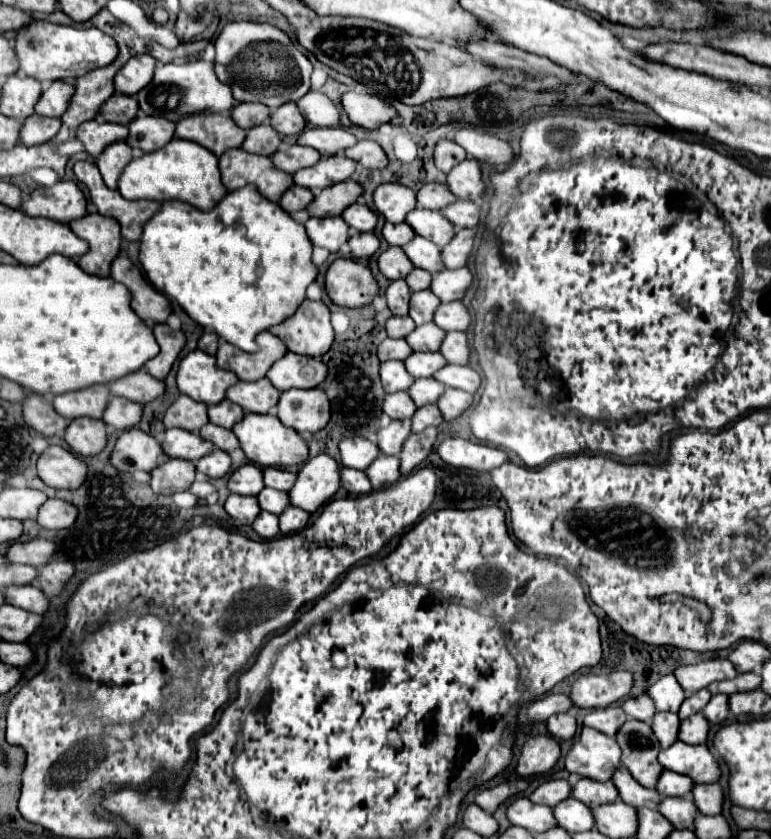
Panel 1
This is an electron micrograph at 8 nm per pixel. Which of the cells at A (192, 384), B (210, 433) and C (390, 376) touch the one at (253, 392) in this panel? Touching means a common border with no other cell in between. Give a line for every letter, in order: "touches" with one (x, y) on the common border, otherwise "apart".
A: touches (230, 387)
B: apart
C: apart

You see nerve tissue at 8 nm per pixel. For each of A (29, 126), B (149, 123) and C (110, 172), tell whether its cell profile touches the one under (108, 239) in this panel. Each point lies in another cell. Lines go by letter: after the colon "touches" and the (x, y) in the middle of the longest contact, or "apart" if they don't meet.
A: apart
B: apart
C: apart

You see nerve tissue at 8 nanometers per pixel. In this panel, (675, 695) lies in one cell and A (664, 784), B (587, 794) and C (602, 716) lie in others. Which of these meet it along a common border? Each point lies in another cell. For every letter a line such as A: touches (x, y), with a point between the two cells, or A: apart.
A: apart
B: apart
C: apart

